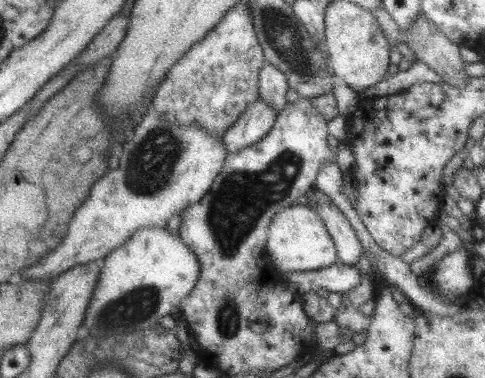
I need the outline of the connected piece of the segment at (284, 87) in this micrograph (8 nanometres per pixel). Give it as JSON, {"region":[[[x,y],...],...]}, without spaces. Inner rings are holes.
{"region":[[[264,63],[260,69],[258,90],[260,99],[264,99],[275,112],[282,112],[289,103],[286,98],[289,85],[287,76],[273,64]]]}

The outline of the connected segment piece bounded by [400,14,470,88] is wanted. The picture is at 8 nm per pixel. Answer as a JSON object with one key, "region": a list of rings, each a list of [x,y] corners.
{"region":[[[420,14],[412,27],[400,32],[402,41],[416,54],[417,60],[435,70],[443,82],[462,87],[469,79],[465,62],[458,51],[459,46]]]}

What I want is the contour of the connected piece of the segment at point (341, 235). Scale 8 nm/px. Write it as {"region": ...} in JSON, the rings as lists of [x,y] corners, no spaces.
{"region":[[[313,186],[307,190],[308,206],[318,212],[324,220],[328,234],[336,245],[338,262],[348,266],[356,266],[365,252],[358,240],[358,235],[350,225],[346,215],[319,188]]]}

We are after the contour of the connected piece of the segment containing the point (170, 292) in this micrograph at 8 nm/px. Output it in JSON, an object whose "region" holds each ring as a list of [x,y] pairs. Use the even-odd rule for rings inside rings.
{"region":[[[162,228],[140,229],[120,248],[107,254],[86,309],[81,335],[100,338],[126,336],[159,324],[160,318],[172,314],[194,288],[200,274],[198,257],[179,237]]]}

